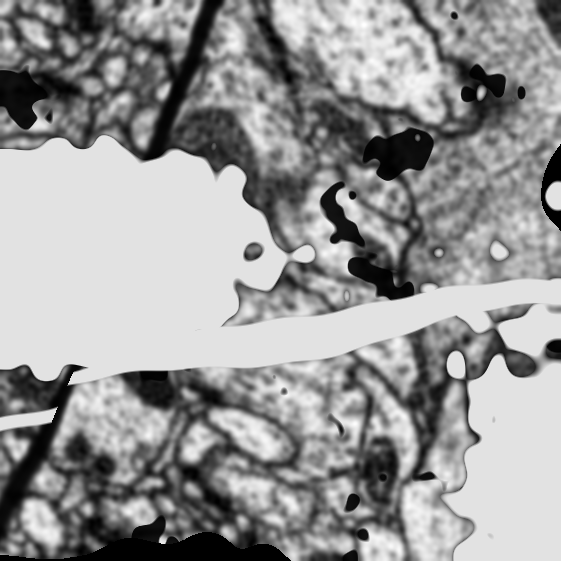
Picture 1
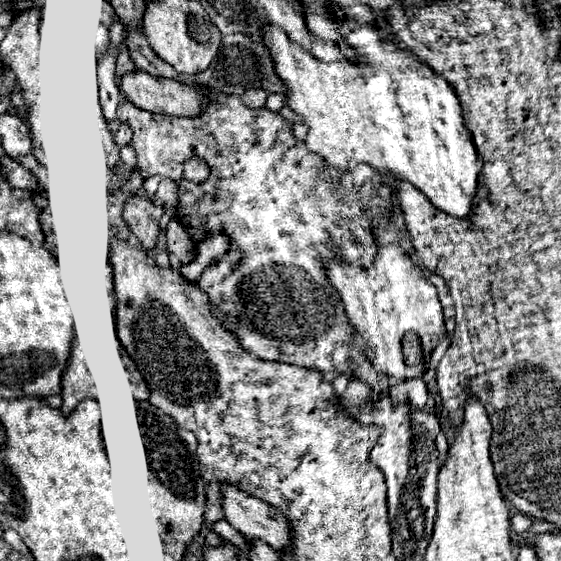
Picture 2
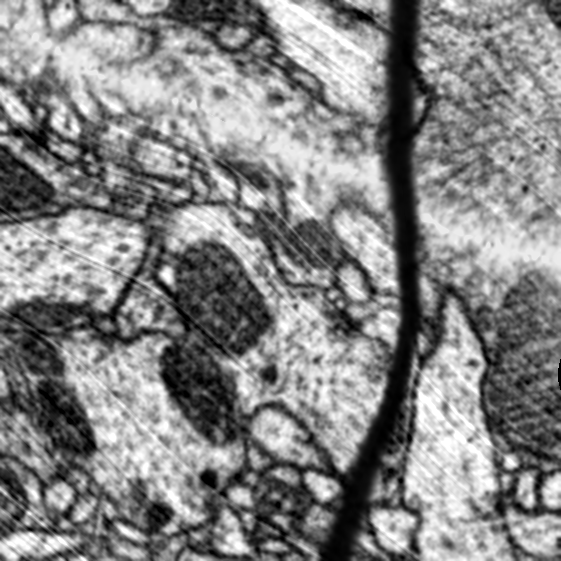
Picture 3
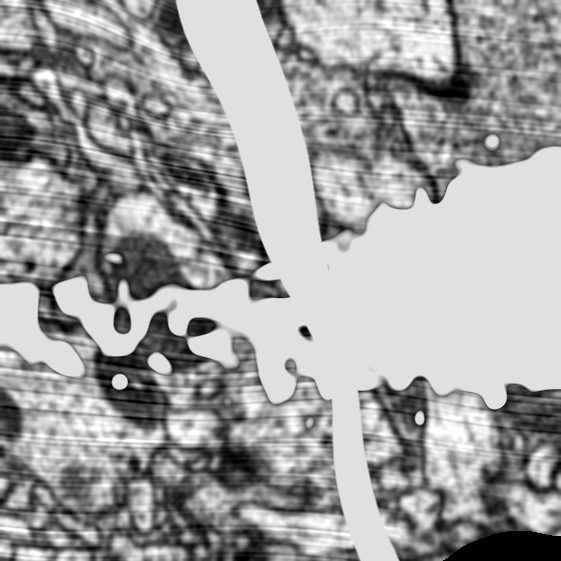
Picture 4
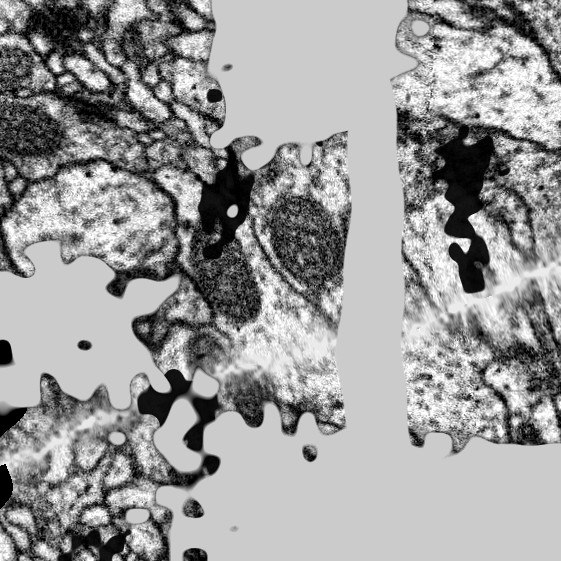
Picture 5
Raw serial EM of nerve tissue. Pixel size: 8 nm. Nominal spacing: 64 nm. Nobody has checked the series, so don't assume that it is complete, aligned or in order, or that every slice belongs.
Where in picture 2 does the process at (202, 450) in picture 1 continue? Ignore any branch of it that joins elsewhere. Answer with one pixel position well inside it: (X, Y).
(216, 558)

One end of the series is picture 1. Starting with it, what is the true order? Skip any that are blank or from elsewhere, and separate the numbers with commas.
1, 5, 2, 3, 4

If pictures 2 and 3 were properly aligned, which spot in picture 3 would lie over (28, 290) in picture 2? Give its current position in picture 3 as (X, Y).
(89, 251)

